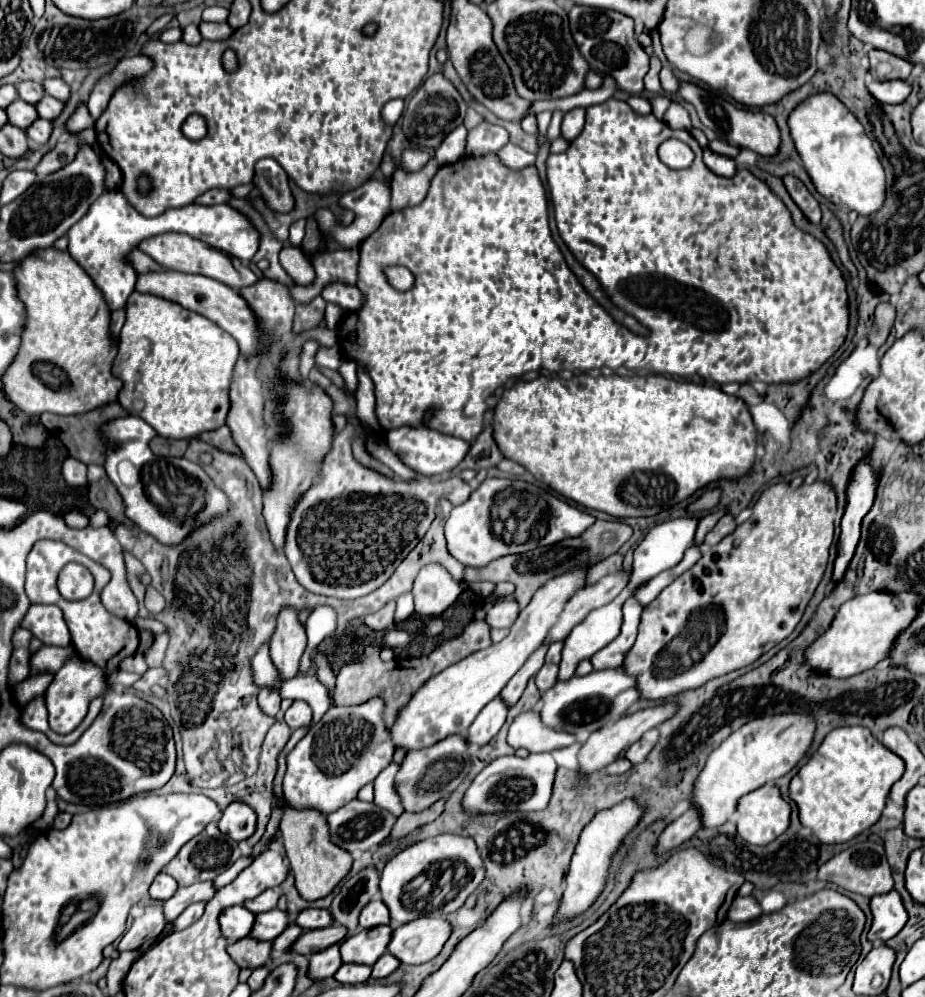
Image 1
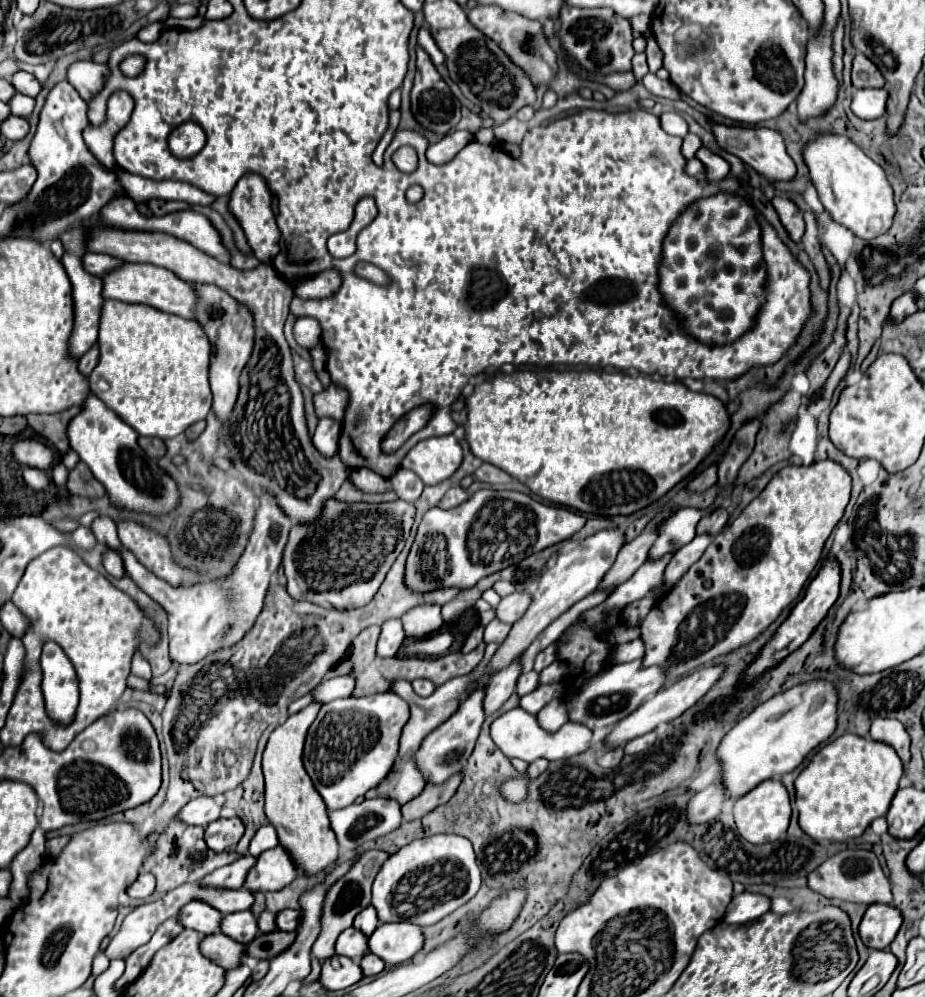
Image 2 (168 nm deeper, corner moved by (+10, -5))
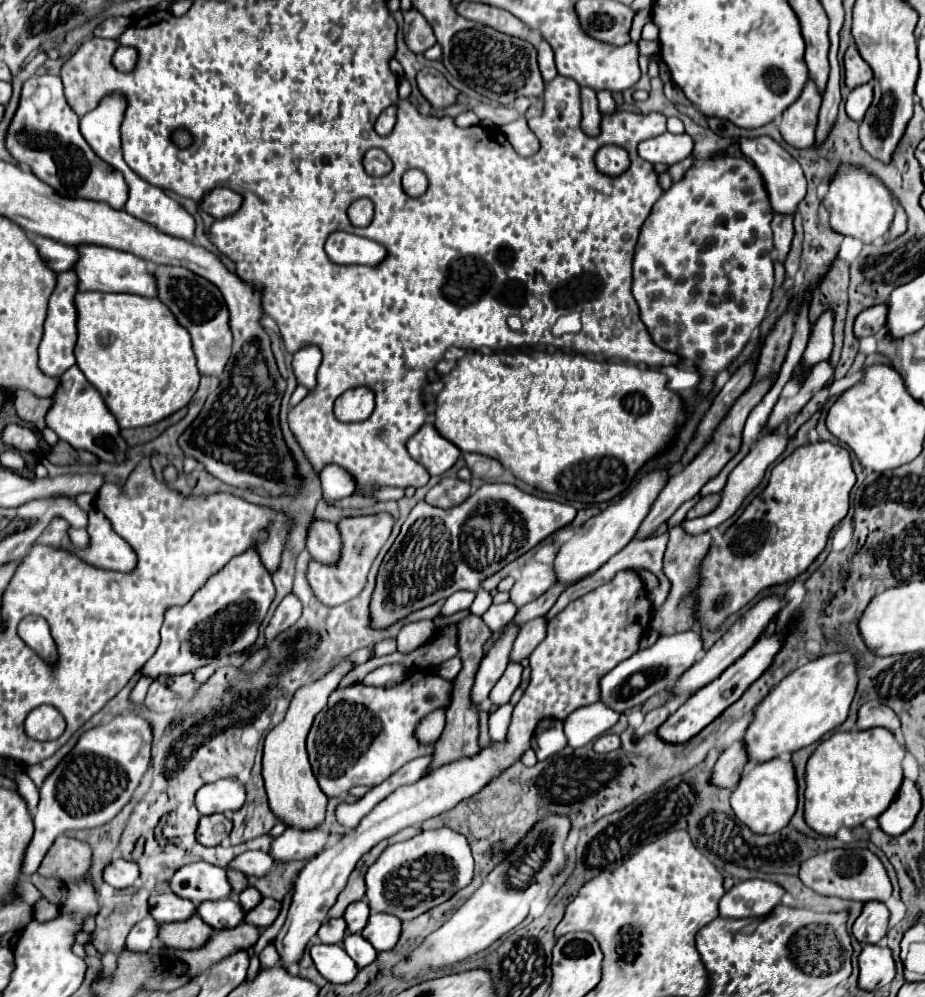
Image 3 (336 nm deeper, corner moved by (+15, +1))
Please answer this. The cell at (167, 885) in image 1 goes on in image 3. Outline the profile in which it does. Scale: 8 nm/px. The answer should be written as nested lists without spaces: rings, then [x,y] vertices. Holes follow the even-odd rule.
[[[111,860],[103,870],[103,880],[113,888],[129,888],[137,882],[139,868],[127,860]]]

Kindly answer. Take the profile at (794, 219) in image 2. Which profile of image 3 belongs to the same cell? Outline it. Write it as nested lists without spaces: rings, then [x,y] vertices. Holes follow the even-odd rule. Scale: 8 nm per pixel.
[[[775,214],[771,228],[773,228],[773,242],[775,242],[775,250],[777,250],[777,260],[783,262],[789,252],[791,240],[793,240],[793,216]]]

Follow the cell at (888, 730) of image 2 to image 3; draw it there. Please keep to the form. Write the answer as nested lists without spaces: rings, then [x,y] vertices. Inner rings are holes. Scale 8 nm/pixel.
[[[871,700],[871,702],[865,702],[859,708],[857,726],[859,726],[859,730],[867,730],[867,728],[873,728],[873,726],[883,726],[883,728],[889,728],[891,732],[897,732],[901,722],[899,722],[899,716],[889,706],[881,704],[877,700]]]

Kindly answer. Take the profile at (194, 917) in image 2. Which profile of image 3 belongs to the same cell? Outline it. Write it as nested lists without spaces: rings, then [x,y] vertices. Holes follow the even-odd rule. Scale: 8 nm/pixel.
[[[163,892],[163,894],[153,894],[149,898],[149,914],[159,922],[179,922],[179,920],[187,920],[191,914],[195,914],[195,904],[179,898],[173,892]]]

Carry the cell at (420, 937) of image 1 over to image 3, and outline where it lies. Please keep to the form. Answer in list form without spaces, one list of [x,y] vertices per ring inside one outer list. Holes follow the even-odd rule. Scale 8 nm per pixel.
[[[371,914],[367,926],[363,928],[363,938],[373,944],[377,952],[389,950],[397,944],[399,934],[401,934],[401,920],[397,916],[389,914]]]

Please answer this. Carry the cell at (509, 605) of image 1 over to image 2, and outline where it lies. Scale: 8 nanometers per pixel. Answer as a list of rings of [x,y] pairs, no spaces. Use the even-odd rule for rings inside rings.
[[[514,592],[500,600],[500,604],[496,606],[496,618],[500,622],[512,624],[526,612],[528,606],[530,606],[530,592]]]

